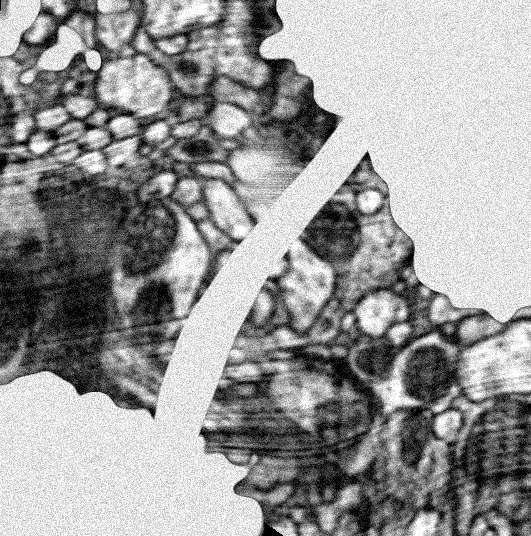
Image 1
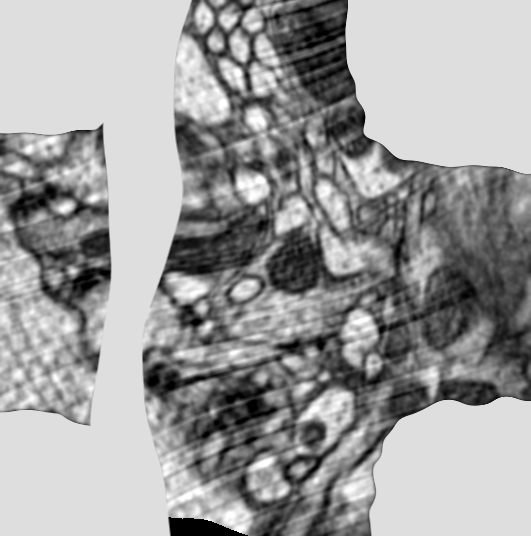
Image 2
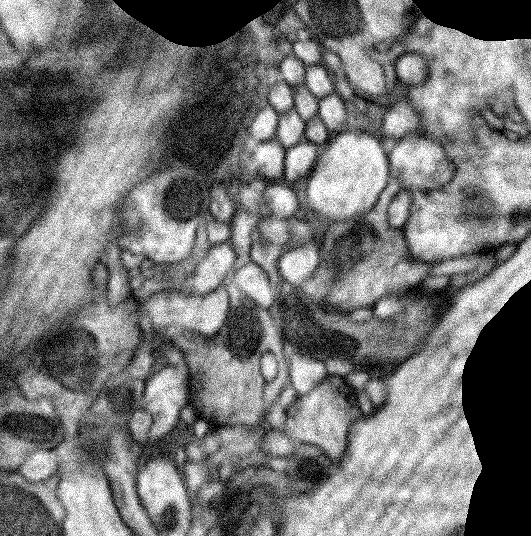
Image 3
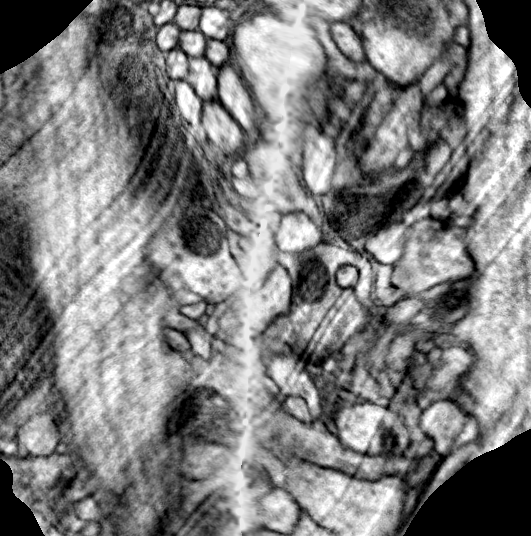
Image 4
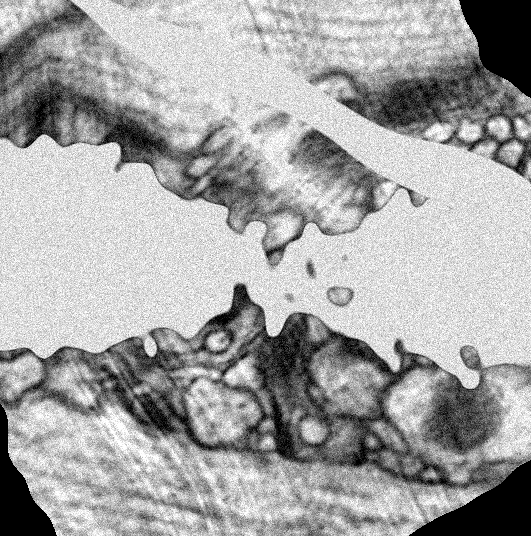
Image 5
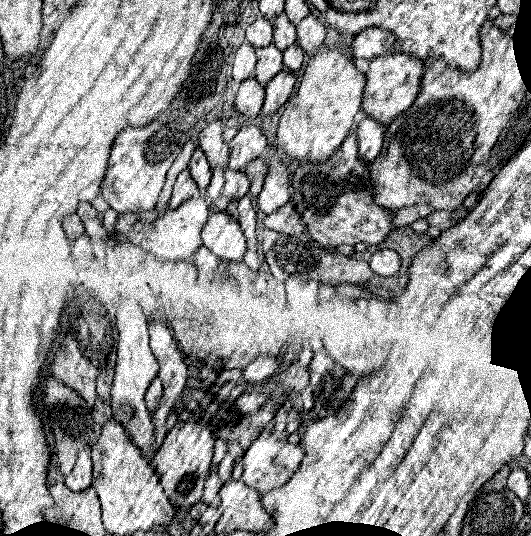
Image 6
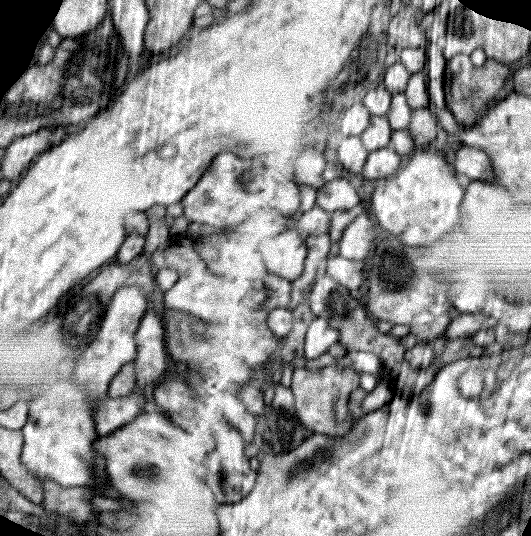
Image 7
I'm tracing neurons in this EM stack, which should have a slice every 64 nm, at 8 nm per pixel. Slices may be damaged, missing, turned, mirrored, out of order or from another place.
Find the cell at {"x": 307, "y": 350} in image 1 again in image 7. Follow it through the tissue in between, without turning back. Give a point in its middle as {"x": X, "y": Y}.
{"x": 196, "y": 292}

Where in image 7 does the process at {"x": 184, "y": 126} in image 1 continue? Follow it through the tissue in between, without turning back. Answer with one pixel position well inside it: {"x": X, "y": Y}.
{"x": 315, "y": 222}

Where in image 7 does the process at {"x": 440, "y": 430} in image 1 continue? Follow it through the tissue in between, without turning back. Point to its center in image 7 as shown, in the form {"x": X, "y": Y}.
{"x": 15, "y": 418}

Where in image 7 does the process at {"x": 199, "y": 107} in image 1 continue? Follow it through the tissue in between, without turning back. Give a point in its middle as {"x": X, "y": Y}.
{"x": 340, "y": 220}

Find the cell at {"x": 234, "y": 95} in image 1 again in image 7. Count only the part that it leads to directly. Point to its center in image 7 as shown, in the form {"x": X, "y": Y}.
{"x": 348, "y": 273}

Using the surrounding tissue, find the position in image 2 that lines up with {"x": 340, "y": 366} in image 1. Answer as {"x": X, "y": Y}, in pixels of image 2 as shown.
{"x": 405, "y": 295}

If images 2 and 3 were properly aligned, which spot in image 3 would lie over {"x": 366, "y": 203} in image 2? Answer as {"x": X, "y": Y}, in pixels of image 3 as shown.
{"x": 175, "y": 264}

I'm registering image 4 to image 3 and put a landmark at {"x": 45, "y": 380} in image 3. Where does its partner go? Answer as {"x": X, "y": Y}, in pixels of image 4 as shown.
{"x": 198, "y": 450}

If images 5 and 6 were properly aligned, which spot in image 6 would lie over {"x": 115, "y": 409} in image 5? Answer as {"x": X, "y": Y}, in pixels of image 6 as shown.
{"x": 317, "y": 433}

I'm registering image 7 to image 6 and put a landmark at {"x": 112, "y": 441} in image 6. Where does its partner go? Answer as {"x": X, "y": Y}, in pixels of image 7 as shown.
{"x": 58, "y": 403}

